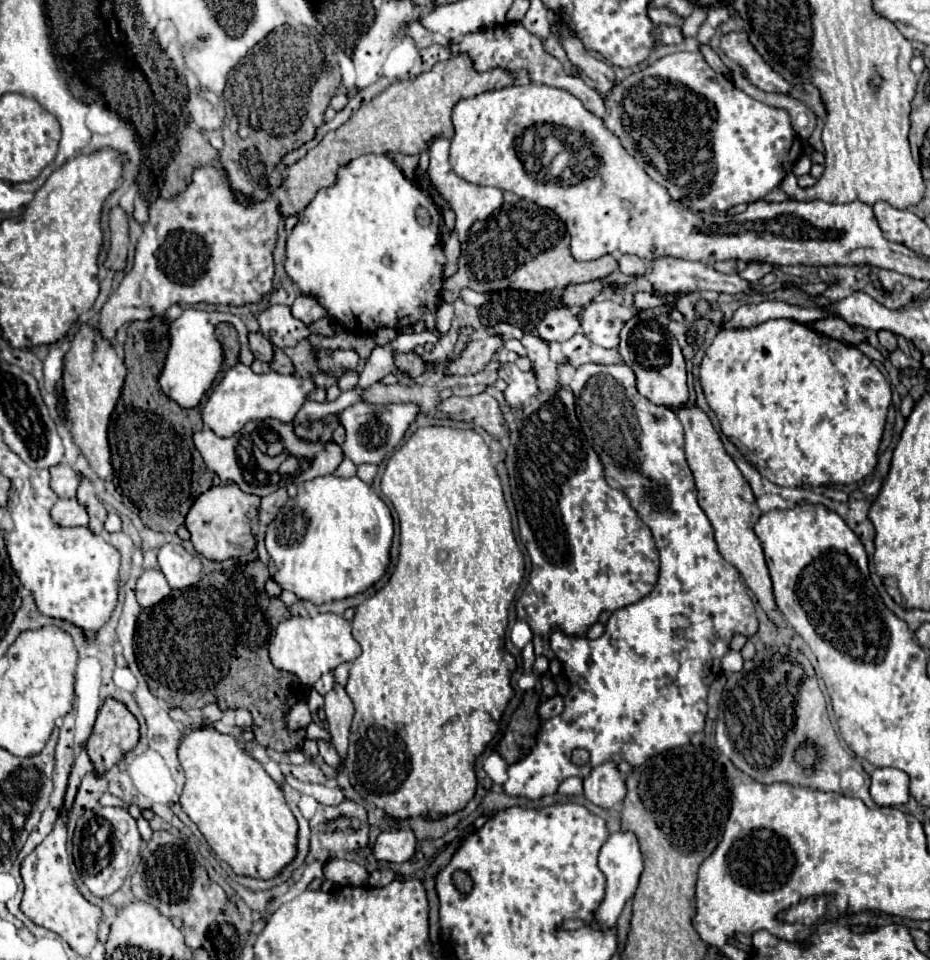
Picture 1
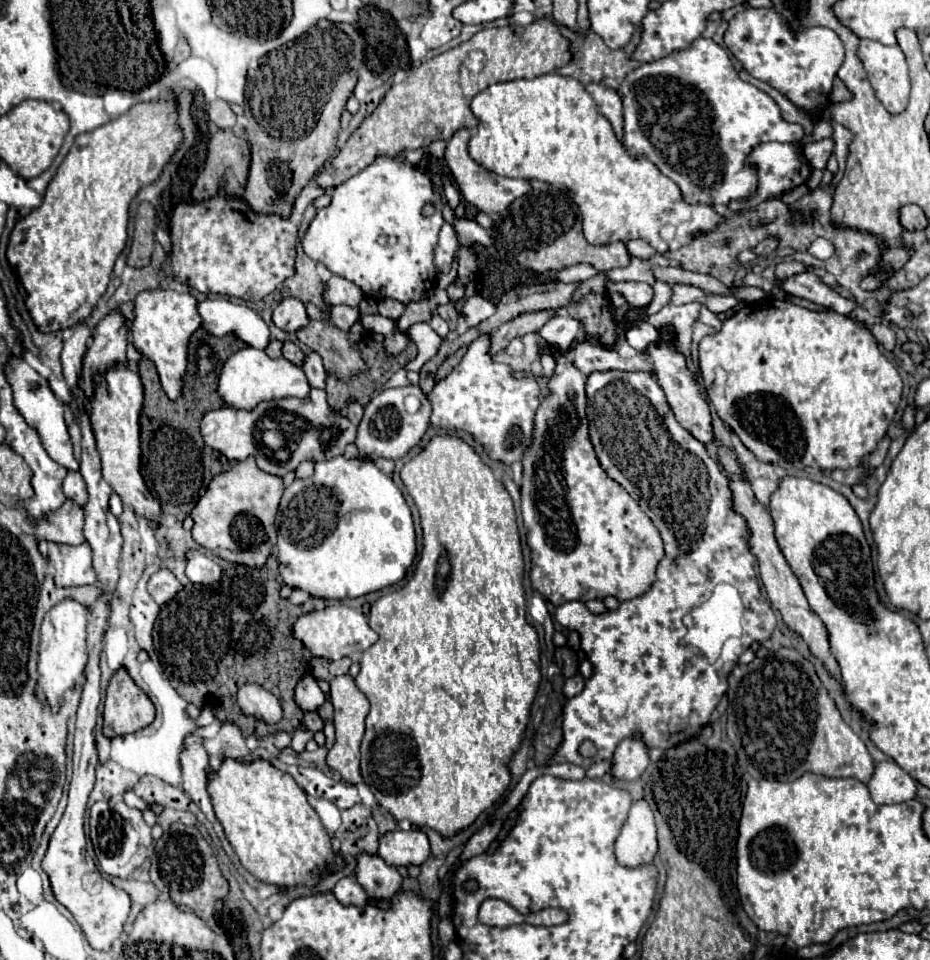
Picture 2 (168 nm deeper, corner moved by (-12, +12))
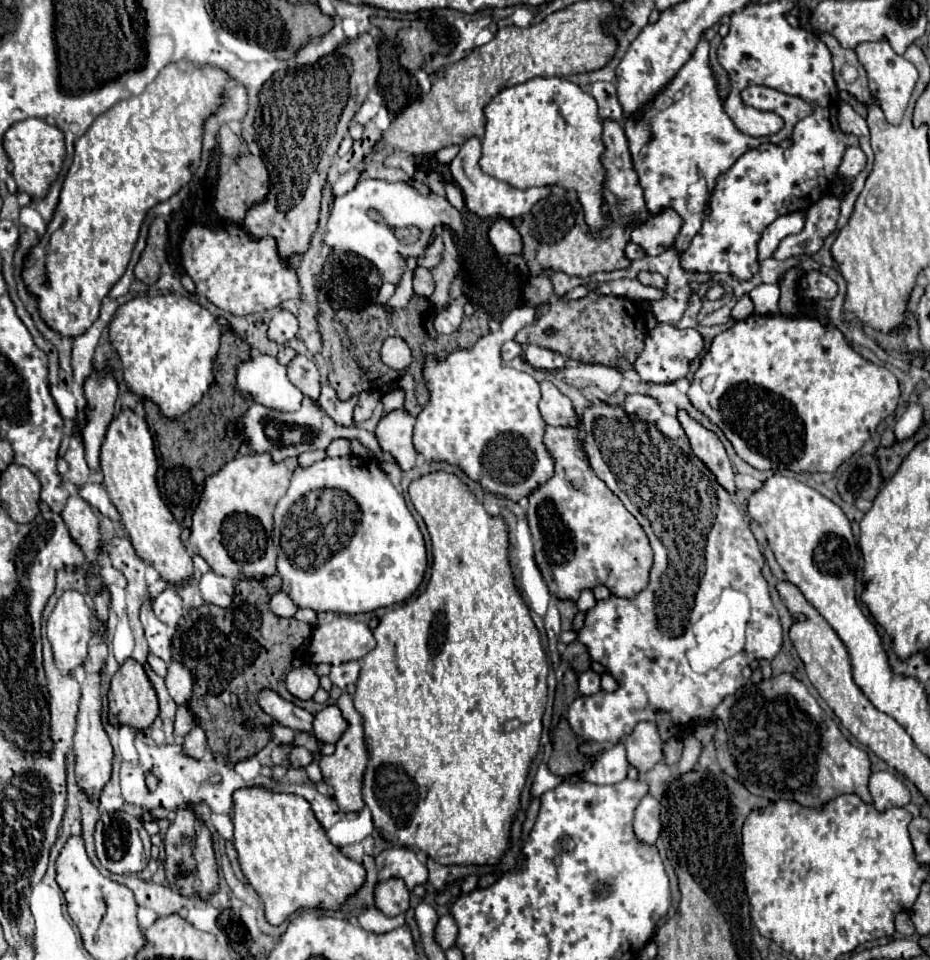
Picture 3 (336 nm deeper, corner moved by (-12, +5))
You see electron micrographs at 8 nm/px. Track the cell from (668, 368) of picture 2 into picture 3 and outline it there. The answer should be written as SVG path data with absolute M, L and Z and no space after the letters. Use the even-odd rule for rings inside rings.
M677 411L677 419L679 419L685 435L689 437L693 453L713 471L717 481L729 493L735 493L735 481L733 481L735 473L733 473L731 461L729 461L719 437L713 431L705 429L695 419L691 419L691 415L687 415L687 411Z

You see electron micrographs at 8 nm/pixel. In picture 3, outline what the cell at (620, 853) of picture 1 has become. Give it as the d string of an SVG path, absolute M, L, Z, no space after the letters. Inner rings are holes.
M645 795L635 809L635 819L633 819L633 831L641 843L655 845L661 823L659 823L659 801L651 795Z

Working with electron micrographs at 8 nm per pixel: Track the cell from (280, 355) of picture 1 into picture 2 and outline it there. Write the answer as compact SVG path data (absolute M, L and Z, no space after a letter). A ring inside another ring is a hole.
M317 352L307 354L307 360L303 364L303 372L305 372L305 376L307 376L307 380L309 380L309 384L313 388L325 388L327 372L325 372L323 362L321 362L321 358L319 358Z

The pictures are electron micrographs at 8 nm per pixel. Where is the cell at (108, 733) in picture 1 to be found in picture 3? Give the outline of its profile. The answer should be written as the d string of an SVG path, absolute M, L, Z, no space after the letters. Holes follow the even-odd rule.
M127 659L119 671L111 679L111 689L109 689L109 723L115 727L129 725L135 731L145 731L153 725L155 717L159 713L155 689L149 683L143 667L135 663L133 659Z

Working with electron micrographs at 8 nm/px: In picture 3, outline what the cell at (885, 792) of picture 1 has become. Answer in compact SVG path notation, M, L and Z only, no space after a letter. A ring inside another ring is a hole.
M889 771L873 773L869 779L869 791L873 797L873 807L879 811L889 807L905 807L911 803L911 793L905 783Z

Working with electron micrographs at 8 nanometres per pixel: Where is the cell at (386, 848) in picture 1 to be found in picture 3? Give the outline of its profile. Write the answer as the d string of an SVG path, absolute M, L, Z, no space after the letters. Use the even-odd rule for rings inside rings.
M393 845L385 851L381 851L375 857L377 869L379 869L379 879L391 879L391 877L401 877L409 889L415 885L425 885L427 883L427 867L425 863L417 857L417 853L409 847Z

